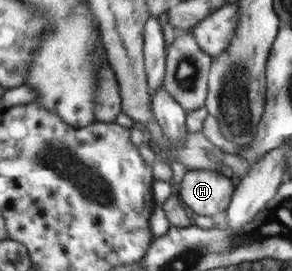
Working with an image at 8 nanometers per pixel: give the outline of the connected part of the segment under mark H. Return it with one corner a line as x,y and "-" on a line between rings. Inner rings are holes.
187,171
175,194
189,212
198,216
214,215
225,211
235,190
235,180
214,171

